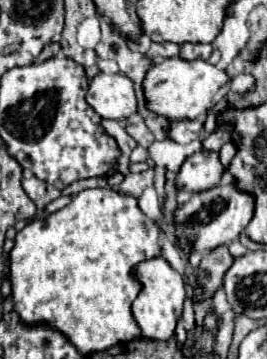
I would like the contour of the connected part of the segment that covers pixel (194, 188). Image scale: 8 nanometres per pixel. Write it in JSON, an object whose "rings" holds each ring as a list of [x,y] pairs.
{"rings":[[[199,150],[183,162],[181,170],[177,172],[175,186],[181,192],[203,192],[217,186],[221,174],[223,166],[219,162],[219,154]]]}

